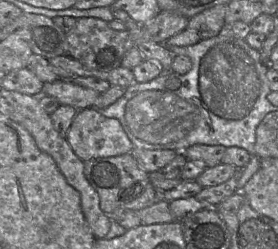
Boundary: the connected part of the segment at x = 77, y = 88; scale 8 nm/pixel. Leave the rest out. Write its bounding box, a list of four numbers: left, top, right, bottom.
[42,79,99,110]

